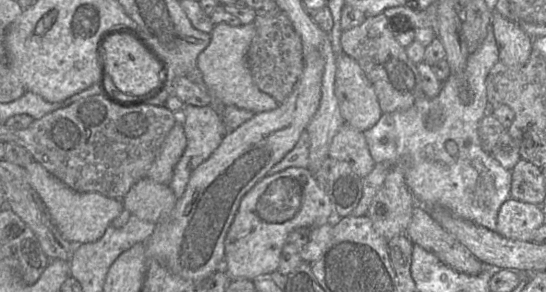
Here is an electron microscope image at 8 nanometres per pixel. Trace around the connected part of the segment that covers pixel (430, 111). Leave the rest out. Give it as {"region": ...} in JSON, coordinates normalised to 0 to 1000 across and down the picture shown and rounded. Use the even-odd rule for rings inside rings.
{"region":[[[897,82],[881,161],[857,195],[850,253],[821,264],[800,332],[766,336],[745,377],[700,387],[681,435],[665,449],[687,558],[705,558],[716,572],[733,555],[740,558],[744,634],[767,699],[813,709],[832,736],[899,791],[908,788],[918,702],[934,678],[938,620],[936,586],[923,575],[883,507],[875,459],[881,408],[899,373],[892,342],[890,267],[910,209],[914,171]],[[844,312],[857,318],[859,349],[844,342]]]}

